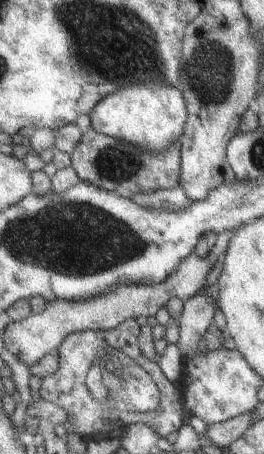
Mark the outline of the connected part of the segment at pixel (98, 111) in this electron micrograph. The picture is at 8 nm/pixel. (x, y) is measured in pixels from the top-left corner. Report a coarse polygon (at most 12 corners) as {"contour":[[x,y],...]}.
{"contour":[[131,84],[93,107],[94,131],[160,153],[180,140],[179,88]]}

